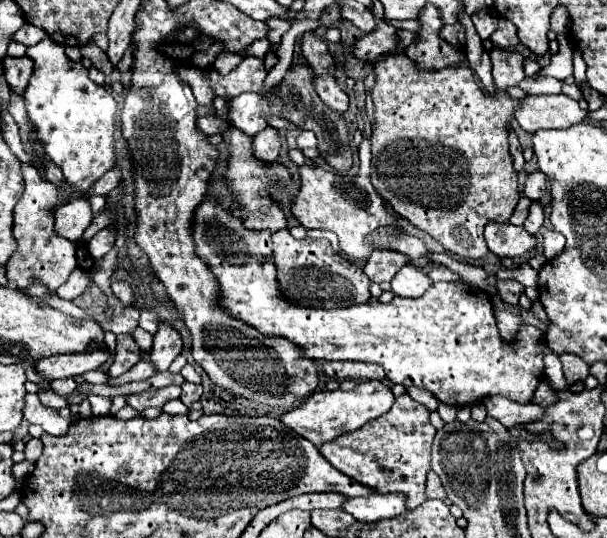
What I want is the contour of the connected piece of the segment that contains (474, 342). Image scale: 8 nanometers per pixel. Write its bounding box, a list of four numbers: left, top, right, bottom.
[192,195,550,407]

